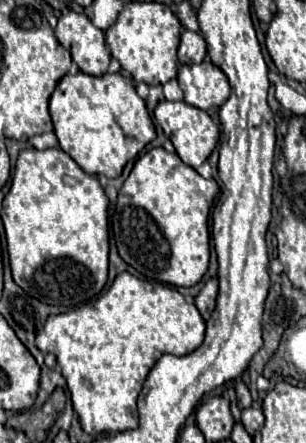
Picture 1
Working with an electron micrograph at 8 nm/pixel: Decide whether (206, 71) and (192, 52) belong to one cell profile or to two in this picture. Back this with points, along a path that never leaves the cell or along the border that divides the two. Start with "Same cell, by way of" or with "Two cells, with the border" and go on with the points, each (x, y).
Two cells, with the border (179, 66), (187, 64), (200, 64), (207, 56)

